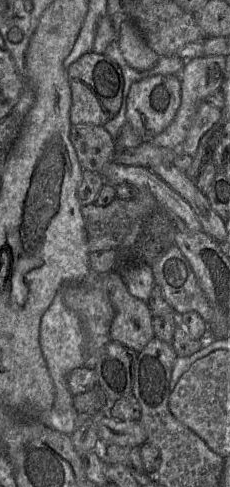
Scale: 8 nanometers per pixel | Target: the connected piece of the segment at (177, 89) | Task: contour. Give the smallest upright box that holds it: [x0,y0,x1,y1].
[126,75,181,140]

